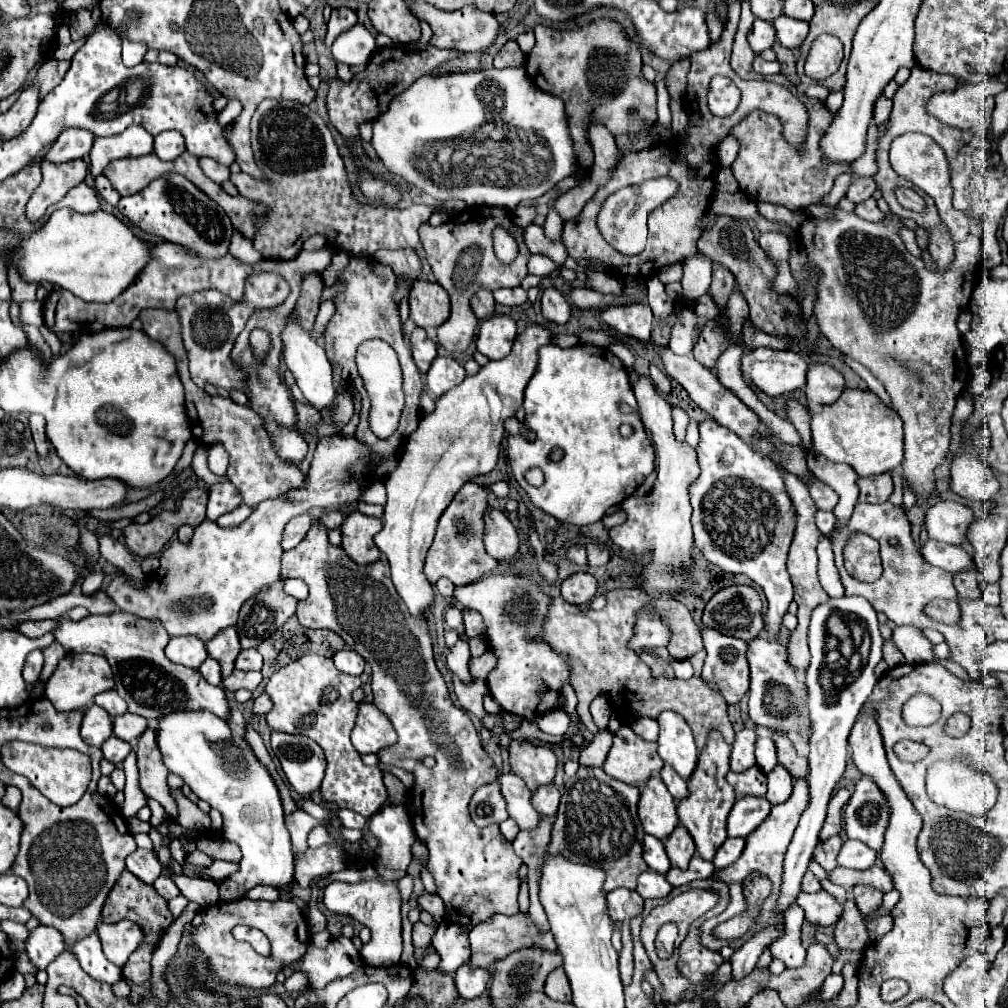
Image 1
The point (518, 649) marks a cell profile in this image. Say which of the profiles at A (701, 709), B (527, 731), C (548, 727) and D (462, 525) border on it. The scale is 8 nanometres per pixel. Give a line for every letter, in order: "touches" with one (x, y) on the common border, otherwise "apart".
A: touches (549, 645)
B: touches (528, 719)
C: touches (546, 712)
D: touches (473, 581)

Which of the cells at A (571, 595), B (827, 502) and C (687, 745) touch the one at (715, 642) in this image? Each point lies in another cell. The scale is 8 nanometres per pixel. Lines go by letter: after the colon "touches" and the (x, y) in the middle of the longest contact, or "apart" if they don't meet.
A: apart
B: apart
C: apart

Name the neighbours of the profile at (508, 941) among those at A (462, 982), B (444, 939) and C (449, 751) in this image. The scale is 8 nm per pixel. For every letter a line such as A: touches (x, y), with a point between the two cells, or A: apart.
A: touches (476, 967)
B: touches (469, 947)
C: touches (491, 919)

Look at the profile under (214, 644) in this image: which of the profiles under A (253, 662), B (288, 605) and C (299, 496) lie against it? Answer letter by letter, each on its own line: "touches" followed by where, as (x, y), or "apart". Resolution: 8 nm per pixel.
A: touches (237, 657)
B: touches (237, 636)
C: touches (218, 632)

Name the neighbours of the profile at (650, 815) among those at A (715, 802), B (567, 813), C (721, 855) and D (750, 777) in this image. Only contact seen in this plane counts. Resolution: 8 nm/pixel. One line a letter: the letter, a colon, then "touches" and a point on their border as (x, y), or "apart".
A: touches (676, 811)
B: touches (637, 813)
C: apart
D: apart

